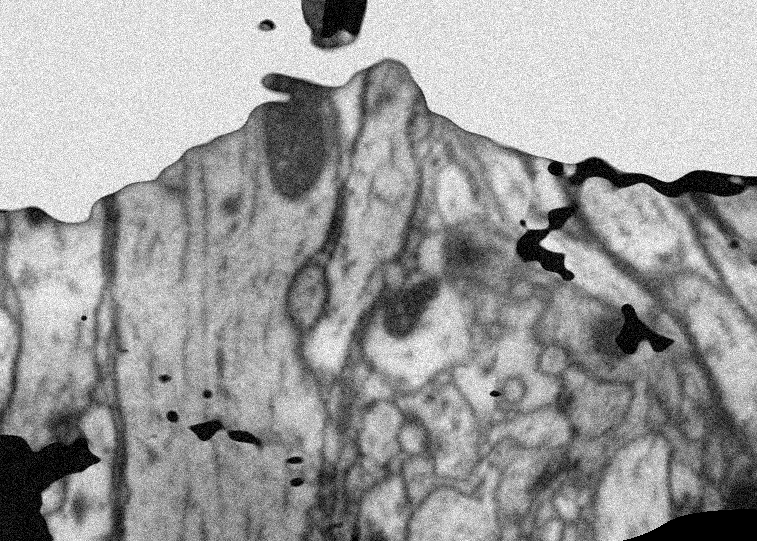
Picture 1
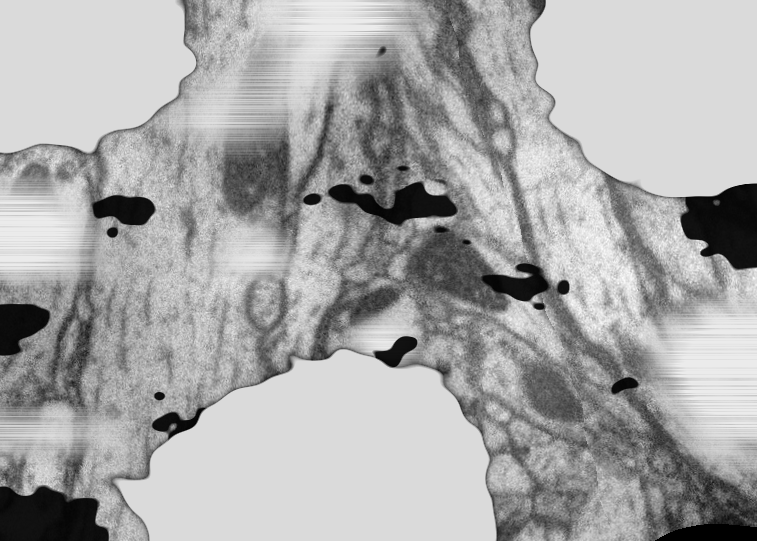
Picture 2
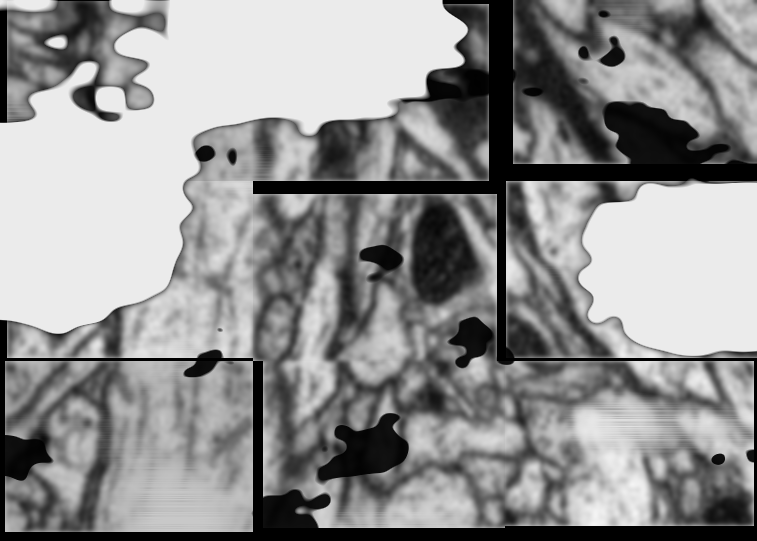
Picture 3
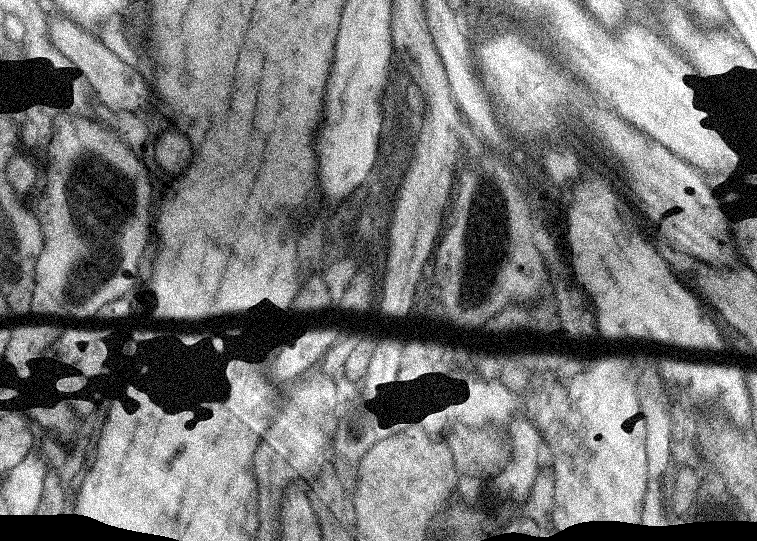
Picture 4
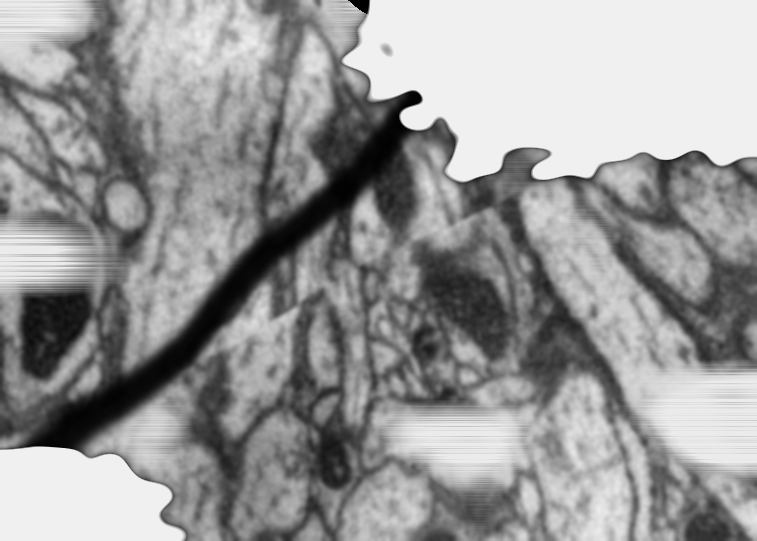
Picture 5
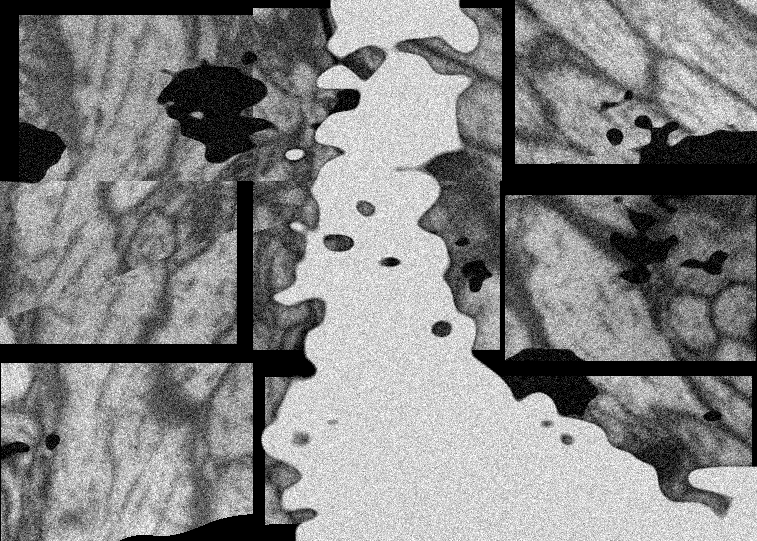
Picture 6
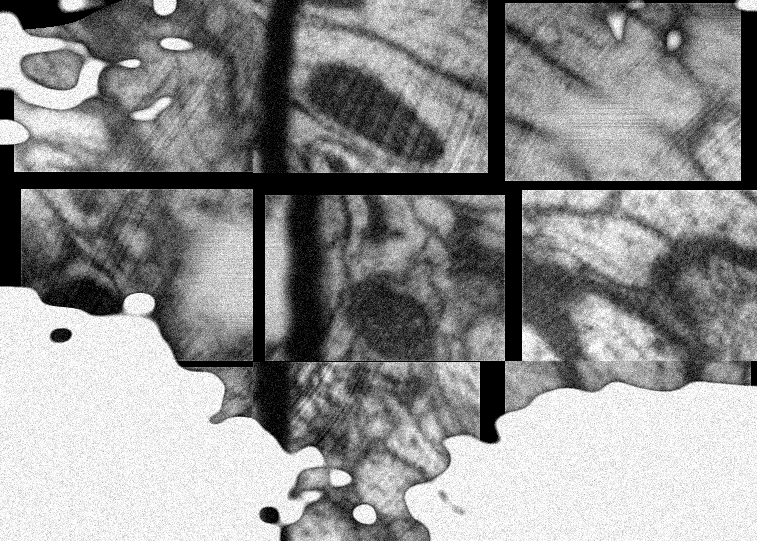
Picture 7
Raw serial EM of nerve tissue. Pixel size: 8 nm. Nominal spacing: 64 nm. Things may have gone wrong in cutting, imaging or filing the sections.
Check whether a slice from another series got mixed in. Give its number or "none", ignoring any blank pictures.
none

